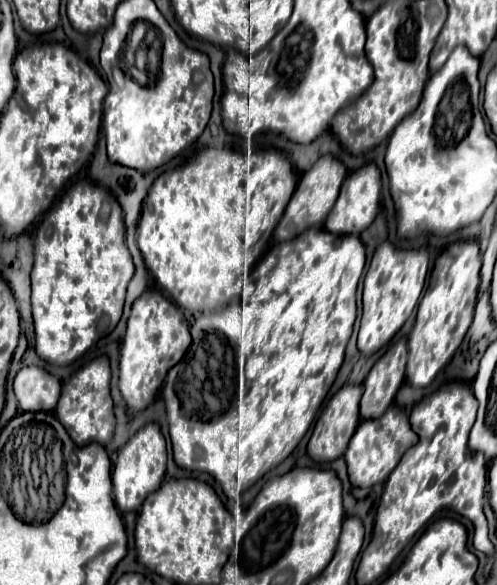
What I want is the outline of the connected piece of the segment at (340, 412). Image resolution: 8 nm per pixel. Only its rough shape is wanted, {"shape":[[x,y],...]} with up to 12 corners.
{"shape":[[346,383],[324,405],[308,455],[340,457],[360,423],[362,385]]}

